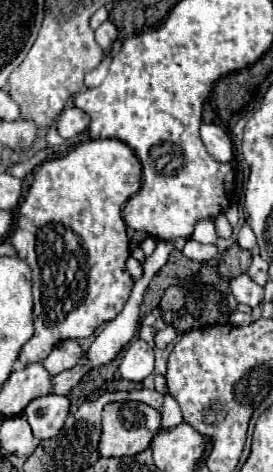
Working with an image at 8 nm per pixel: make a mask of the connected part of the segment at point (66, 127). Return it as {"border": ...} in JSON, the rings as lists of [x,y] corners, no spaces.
{"border":[[[71,107],[71,109],[61,111],[61,115],[57,119],[57,131],[63,139],[71,139],[77,133],[83,133],[87,129],[87,123],[89,123],[89,117],[85,117],[85,113],[81,113],[81,109]]]}

